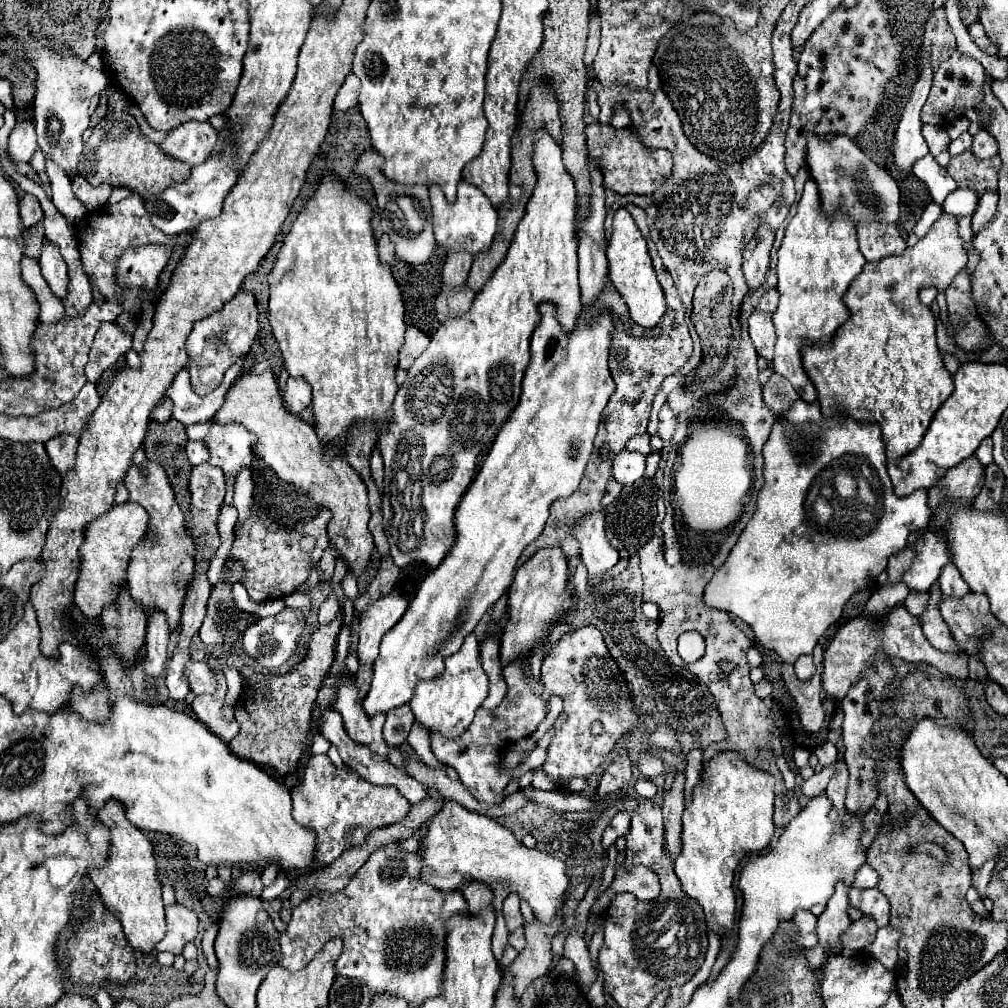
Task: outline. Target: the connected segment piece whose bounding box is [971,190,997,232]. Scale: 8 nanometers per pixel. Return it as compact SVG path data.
M985 190L985 194L979 200L979 208L973 214L973 224L971 224L973 232L979 232L979 228L983 228L983 224L987 220L991 220L991 216L995 214L995 210L997 210L997 192Z

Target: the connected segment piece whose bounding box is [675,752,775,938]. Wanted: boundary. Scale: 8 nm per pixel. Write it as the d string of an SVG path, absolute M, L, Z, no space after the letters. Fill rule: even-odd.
M721 752L711 762L707 772L701 774L699 784L693 790L693 800L683 812L683 850L675 860L675 874L683 886L683 892L699 902L705 912L709 932L715 930L721 938L729 936L735 918L735 892L733 878L735 870L747 854L761 852L773 838L773 786L775 778L761 770L751 768L739 754Z

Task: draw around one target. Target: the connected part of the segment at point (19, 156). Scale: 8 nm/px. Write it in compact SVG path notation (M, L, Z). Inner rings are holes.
M17 122L9 136L9 156L15 162L31 162L33 154L37 150L37 138L35 128L31 122Z

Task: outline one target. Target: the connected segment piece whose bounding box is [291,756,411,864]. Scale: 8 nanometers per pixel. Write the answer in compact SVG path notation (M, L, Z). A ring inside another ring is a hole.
M311 756L303 780L291 790L293 798L293 818L317 832L317 854L321 854L321 844L329 844L329 864L337 860L345 850L365 842L365 832L351 832L351 836L341 838L341 830L371 830L379 826L389 826L409 812L409 802L399 794L395 786L375 786L349 768L335 768L327 756Z

